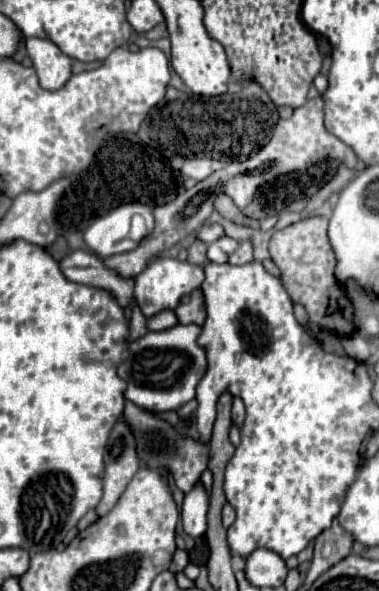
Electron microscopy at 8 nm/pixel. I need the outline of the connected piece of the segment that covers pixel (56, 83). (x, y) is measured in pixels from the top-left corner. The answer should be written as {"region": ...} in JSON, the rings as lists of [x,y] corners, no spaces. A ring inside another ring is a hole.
{"region":[[[33,37],[33,39],[25,39],[25,47],[43,89],[57,91],[69,81],[73,59],[63,55],[55,43]]]}

